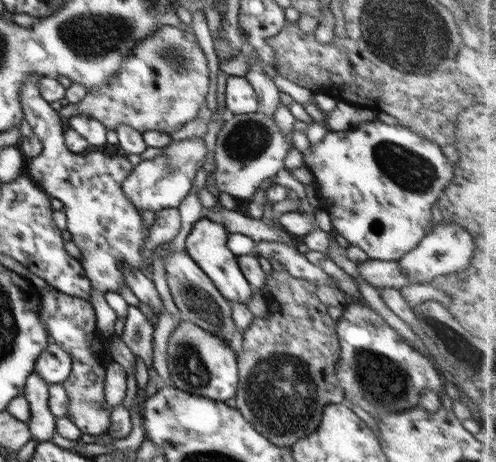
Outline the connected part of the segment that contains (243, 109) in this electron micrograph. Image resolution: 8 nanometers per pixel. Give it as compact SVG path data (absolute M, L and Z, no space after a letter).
M230 75L224 79L226 107L232 114L248 114L258 110L256 91L246 77Z

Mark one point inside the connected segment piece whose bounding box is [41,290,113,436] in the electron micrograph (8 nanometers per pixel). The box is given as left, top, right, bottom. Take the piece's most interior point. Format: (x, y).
(71, 321)

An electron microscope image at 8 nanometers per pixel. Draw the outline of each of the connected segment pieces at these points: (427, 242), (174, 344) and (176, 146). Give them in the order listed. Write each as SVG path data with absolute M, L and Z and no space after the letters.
M441 222L434 227L432 232L426 233L424 238L409 250L398 263L405 268L405 274L411 284L430 282L434 277L448 276L465 270L470 266L470 260L474 256L476 245L466 227L456 222Z
M182 320L168 338L167 363L174 387L191 395L222 401L235 398L239 386L237 355L222 338Z
M203 138L179 142L170 140L162 149L162 152L152 160L144 160L135 166L132 176L128 176L122 184L121 188L125 190L126 197L138 211L150 210L157 213L166 208L178 209L188 197L188 192L193 190L194 184L202 178L202 166L207 153Z

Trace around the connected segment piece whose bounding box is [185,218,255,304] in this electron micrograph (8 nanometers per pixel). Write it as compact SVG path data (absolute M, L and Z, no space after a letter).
M203 218L194 224L190 234L186 237L185 250L212 280L224 298L228 299L230 303L238 301L248 304L255 289L246 281L244 274L240 271L237 255L228 248L228 235L229 232L224 225Z

